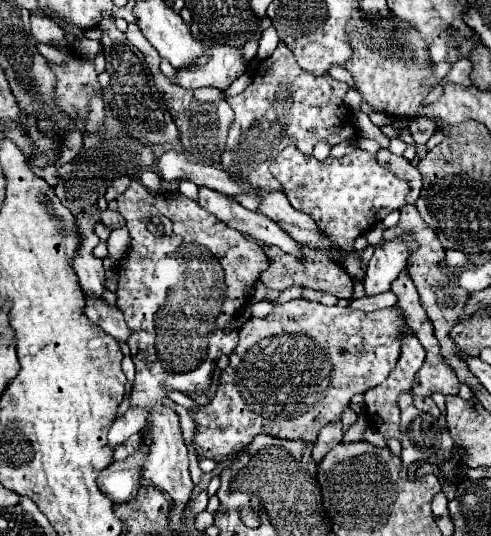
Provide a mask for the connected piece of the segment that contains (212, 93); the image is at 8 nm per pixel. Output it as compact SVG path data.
M132 22L126 30L126 38L132 46L136 46L144 56L146 56L146 62L148 62L148 68L154 76L154 82L158 86L158 90L164 94L164 100L170 108L170 114L180 130L180 142L184 146L184 150L198 162L204 162L204 164L216 164L220 162L220 156L224 152L224 144L226 144L226 134L228 134L228 128L232 124L232 108L226 104L224 100L224 94L222 90L218 88L182 88L182 86L174 86L170 84L162 72L160 72L160 56L158 52L154 52L154 48L150 48L150 44L146 44L146 38L142 36L140 28L136 22Z

